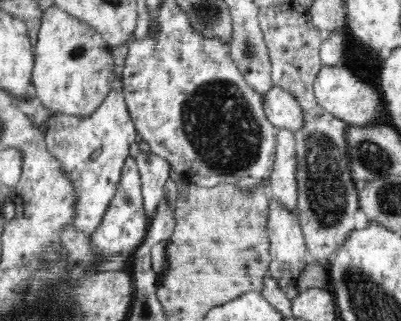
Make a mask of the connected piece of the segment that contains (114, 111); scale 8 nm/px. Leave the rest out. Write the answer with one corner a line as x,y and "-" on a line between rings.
120,81
113,83
104,103
91,114
76,115
54,112
40,125
50,154
58,160
75,193
73,223
75,231
91,234
101,222
101,217
113,198
119,182
120,171
129,157
128,149
137,131
128,113

